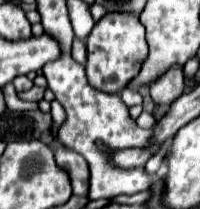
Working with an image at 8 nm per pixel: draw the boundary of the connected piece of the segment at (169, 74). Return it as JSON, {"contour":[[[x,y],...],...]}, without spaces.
{"contour":[[[172,66],[170,70],[160,74],[160,78],[156,78],[152,82],[150,94],[152,94],[154,102],[158,104],[156,118],[160,118],[160,114],[166,114],[168,106],[182,94],[182,88],[184,88],[184,80],[182,80],[182,68],[180,66]]]}

